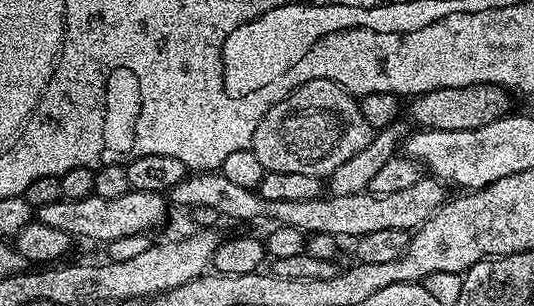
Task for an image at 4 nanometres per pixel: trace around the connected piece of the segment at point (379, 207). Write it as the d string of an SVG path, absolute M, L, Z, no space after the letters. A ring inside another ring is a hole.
M220 170L212 172L193 172L186 174L183 182L175 186L171 193L179 207L191 210L195 206L215 206L219 214L228 220L273 220L277 224L295 226L300 232L312 234L322 232L338 238L351 236L358 238L372 234L375 230L401 230L409 232L427 223L437 211L444 206L447 199L446 185L442 181L428 175L422 175L415 186L407 186L407 190L399 190L396 194L373 195L372 192L359 194L343 194L303 202L279 202L271 198L263 198L260 191L244 188L236 182L230 182Z

